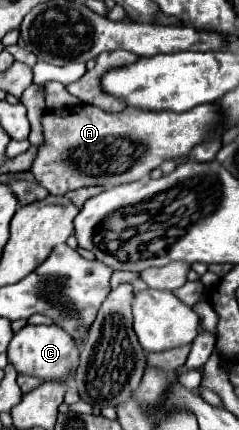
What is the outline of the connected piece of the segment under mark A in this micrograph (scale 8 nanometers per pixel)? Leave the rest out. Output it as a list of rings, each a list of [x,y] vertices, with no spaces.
[[[81,104],[79,112],[75,108],[45,112],[41,116],[43,144],[31,172],[49,194],[65,194],[85,186],[113,188],[145,178],[165,160],[187,156],[195,144],[217,132],[219,122],[221,114],[213,104],[195,106],[185,114],[145,114],[145,110],[129,108],[105,112],[91,104]]]

